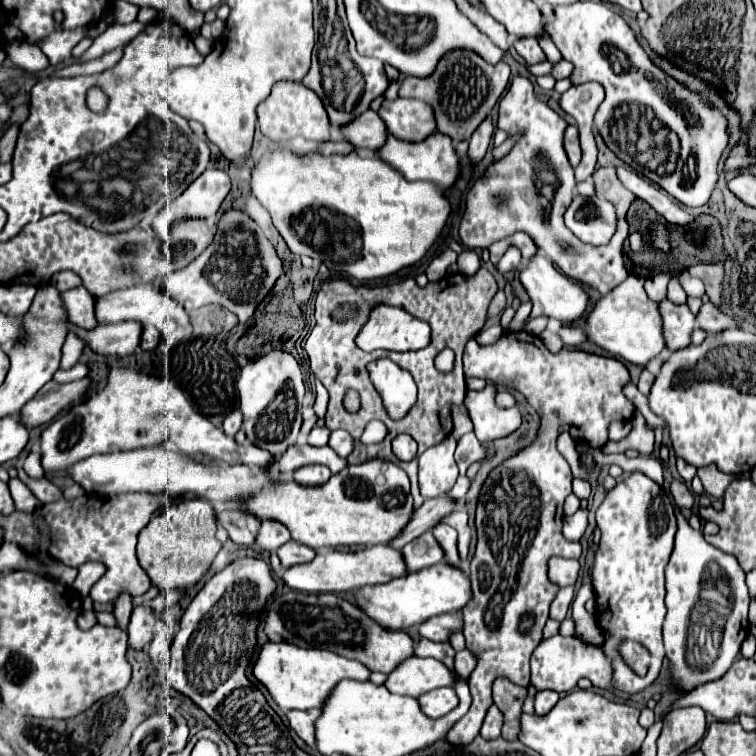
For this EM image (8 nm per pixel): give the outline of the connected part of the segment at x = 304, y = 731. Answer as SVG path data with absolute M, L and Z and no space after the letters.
M319 708L317 710L291 710L287 712L289 726L295 730L295 734L311 748L315 748L315 718L319 718Z

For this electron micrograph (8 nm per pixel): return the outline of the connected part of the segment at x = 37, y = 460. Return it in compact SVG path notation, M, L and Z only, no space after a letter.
M33 446L33 450L27 456L27 474L31 478L41 478L43 476L43 466L41 466L41 452L37 446Z

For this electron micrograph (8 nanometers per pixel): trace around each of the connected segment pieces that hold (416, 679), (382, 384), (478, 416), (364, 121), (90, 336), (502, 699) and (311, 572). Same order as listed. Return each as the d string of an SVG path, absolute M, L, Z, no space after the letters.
M409 656L403 666L397 666L385 680L385 688L395 694L405 694L419 698L421 694L441 688L441 686L455 686L459 676L447 670L441 662L433 658L419 658Z
M391 360L373 362L369 374L391 418L403 418L417 400L417 386L411 374Z
M487 384L479 392L467 392L465 406L471 422L475 424L475 436L481 442L491 442L497 438L505 438L515 432L521 424L521 414L517 406L513 408L497 408L495 404L495 386Z
M365 110L351 122L339 126L341 136L353 144L357 152L361 150L371 150L375 152L379 146L383 146L387 138L387 128L383 126L381 118L373 110Z
M125 320L125 322L115 322L115 324L101 324L99 328L87 332L79 326L71 326L71 332L79 334L87 346L93 352L101 354L115 354L115 356L127 356L133 354L135 348L139 346L141 340L141 322L137 320Z
M497 678L493 684L493 700L495 706L503 714L503 738L517 740L519 734L519 714L523 698L527 696L527 688L515 686L513 682L507 682L507 678Z
M377 544L371 548L363 548L359 552L341 552L341 550L317 552L311 562L295 564L287 568L283 574L283 582L289 588L307 592L307 594L323 594L323 592L339 594L339 592L357 590L359 586L367 586L367 584L373 586L379 582L389 582L391 578L397 578L401 574L407 574L401 552L393 550L391 546Z

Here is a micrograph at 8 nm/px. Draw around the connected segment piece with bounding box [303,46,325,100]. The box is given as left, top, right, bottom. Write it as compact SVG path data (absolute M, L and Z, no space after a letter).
M320 46L314 47L311 58L311 67L309 72L307 72L307 76L303 78L303 84L305 84L307 88L311 88L311 90L313 90L313 92L315 92L315 94L317 94L317 96L321 98L321 100L325 100L325 98L323 98L323 88L319 86L319 84L321 84L321 79L322 79L322 75L320 72L321 67L318 61L319 48Z

